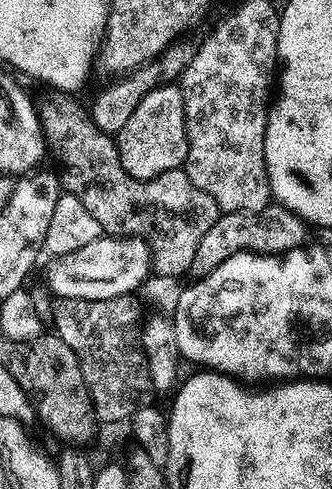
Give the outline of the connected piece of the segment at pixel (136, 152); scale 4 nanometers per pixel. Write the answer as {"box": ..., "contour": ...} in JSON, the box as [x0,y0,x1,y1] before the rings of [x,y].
{"box":[115,85,188,179],"contour":[[[176,85],[155,87],[142,101],[138,101],[138,109],[130,113],[126,125],[117,131],[115,136],[118,157],[122,161],[122,169],[135,179],[153,179],[167,171],[178,171],[183,168],[184,158],[188,156],[188,134],[184,124],[184,93]]]}

